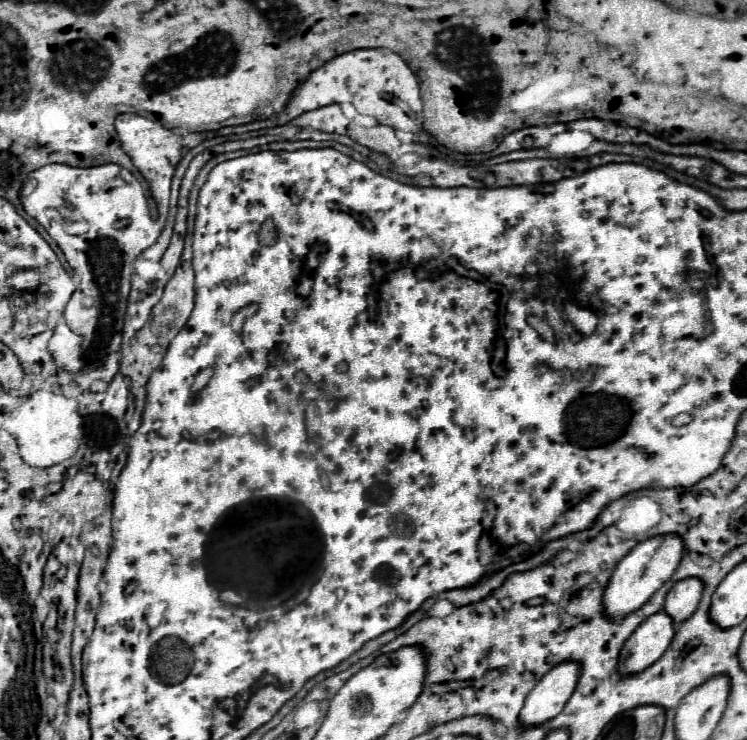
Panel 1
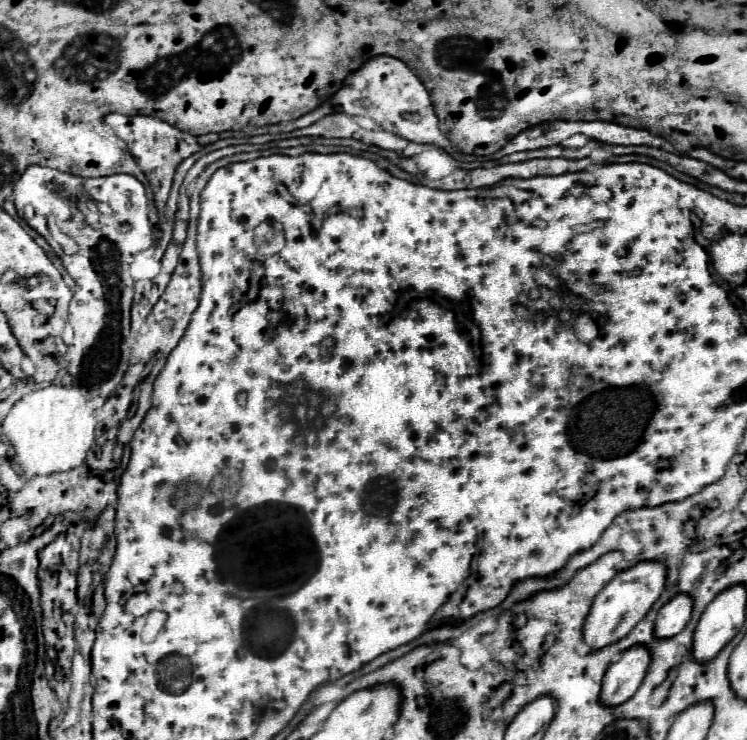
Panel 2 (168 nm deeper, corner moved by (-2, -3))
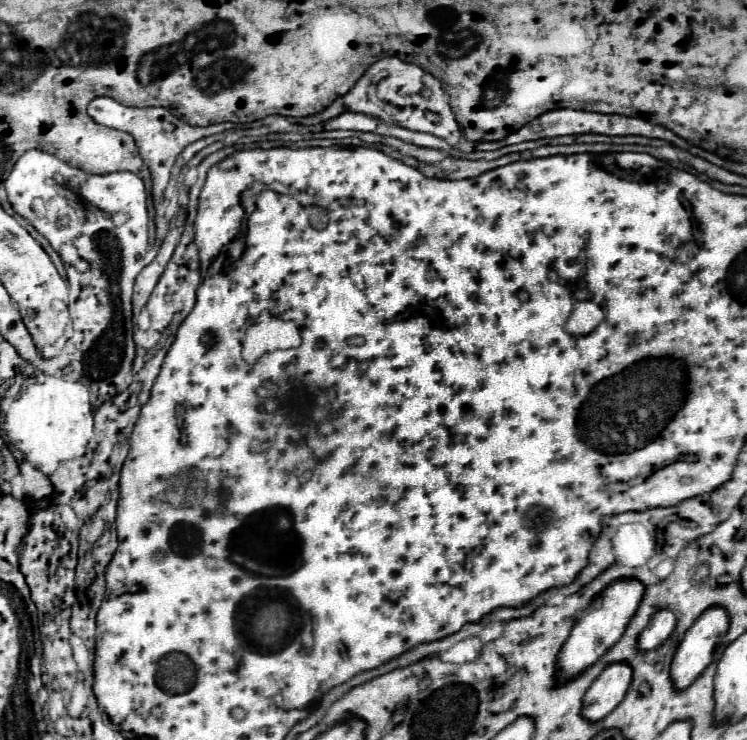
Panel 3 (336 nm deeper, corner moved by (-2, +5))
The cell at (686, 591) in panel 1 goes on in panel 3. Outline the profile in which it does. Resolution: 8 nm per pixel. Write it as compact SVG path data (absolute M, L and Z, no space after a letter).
M658 610L638 638L640 652L658 648L674 632L674 626L676 626L676 616L670 610Z

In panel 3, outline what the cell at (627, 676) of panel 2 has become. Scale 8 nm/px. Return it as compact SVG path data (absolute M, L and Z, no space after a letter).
M618 662L606 666L582 700L582 716L586 720L602 720L602 716L608 716L626 696L630 682L632 670L628 664Z

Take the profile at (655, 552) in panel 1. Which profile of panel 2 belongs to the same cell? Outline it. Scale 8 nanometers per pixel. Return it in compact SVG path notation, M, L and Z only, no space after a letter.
M642 560L628 570L618 572L594 598L590 614L584 624L584 640L592 650L608 646L624 638L652 608L666 586L666 564L660 560Z

